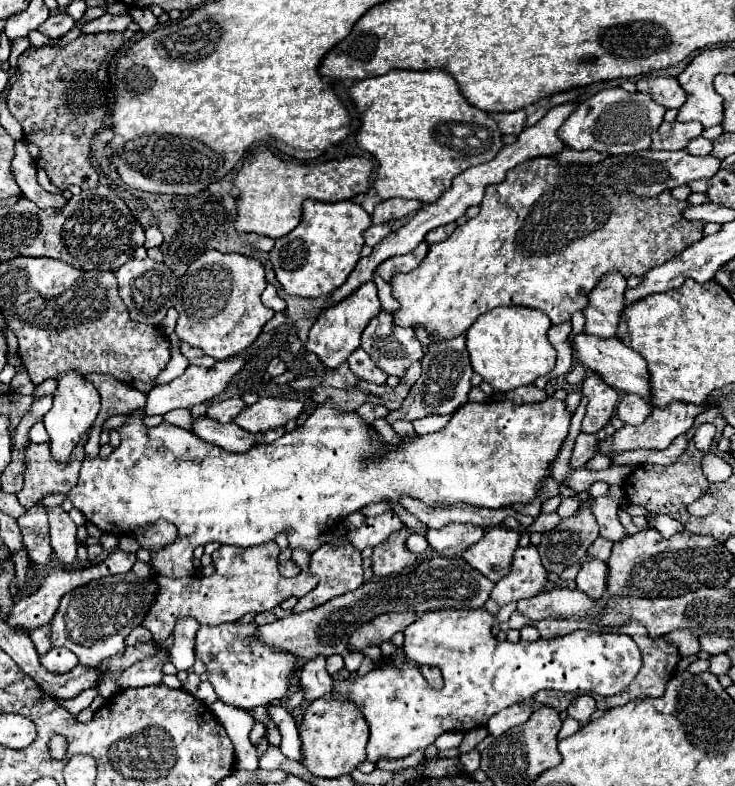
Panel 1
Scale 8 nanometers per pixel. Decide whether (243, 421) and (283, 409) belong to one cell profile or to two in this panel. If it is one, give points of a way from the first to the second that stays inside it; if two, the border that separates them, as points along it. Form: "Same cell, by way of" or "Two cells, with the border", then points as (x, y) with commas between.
Same cell, by way of (280, 417)

